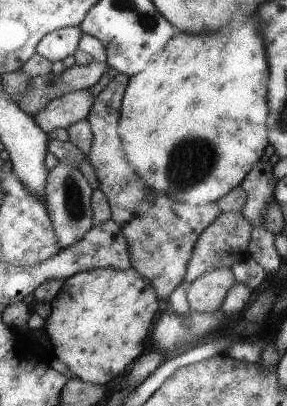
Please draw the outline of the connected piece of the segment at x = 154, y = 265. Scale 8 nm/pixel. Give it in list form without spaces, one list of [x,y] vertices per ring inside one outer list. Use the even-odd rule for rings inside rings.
[[[117,72],[91,104],[85,117],[93,134],[88,159],[94,168],[97,188],[107,198],[110,218],[119,226],[126,239],[127,267],[133,268],[150,283],[158,299],[165,299],[183,282],[195,240],[223,211],[215,202],[195,206],[173,201],[140,183],[136,172],[126,160],[125,152],[120,148],[121,138],[117,131],[120,103],[128,83],[129,77]]]

